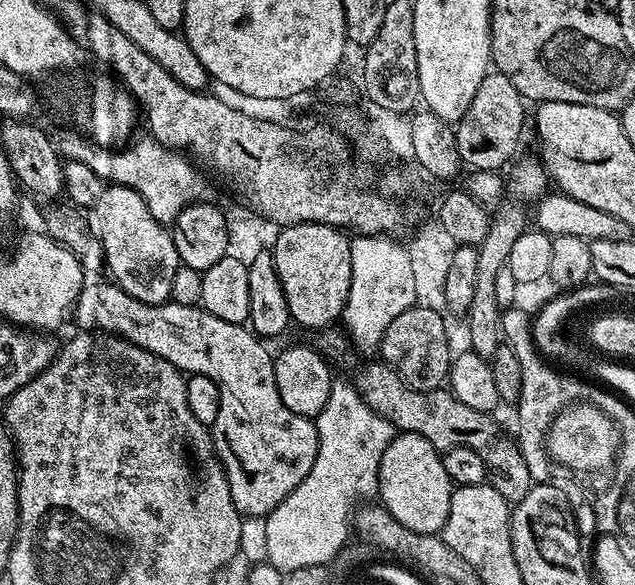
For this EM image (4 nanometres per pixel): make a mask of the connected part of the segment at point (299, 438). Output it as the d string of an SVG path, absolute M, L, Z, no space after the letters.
M84 276L83 290L73 310L74 320L79 320L83 329L93 328L96 321L104 334L124 337L173 363L173 367L205 375L231 396L235 417L222 418L219 459L227 470L233 503L240 514L266 518L306 479L319 454L319 431L314 420L289 411L281 403L273 353L246 324L217 319L198 304L150 305L138 301L121 286L99 279Z

